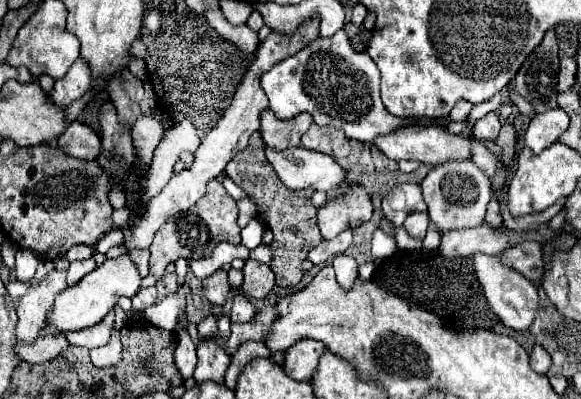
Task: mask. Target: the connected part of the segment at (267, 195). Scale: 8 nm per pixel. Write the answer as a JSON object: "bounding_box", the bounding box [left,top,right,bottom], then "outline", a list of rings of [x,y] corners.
{"bounding_box":[224,131,322,287],"outline":[[[256,131],[250,137],[250,143],[246,149],[236,153],[236,157],[226,165],[224,173],[256,203],[256,217],[272,231],[274,239],[270,243],[272,249],[272,265],[270,269],[274,271],[276,285],[278,287],[294,287],[300,283],[304,271],[302,271],[302,261],[308,257],[310,249],[316,247],[322,237],[320,231],[316,229],[316,207],[312,205],[312,193],[314,189],[288,189],[276,173],[272,173],[272,165],[268,165],[264,157],[264,143],[260,133]]]}

